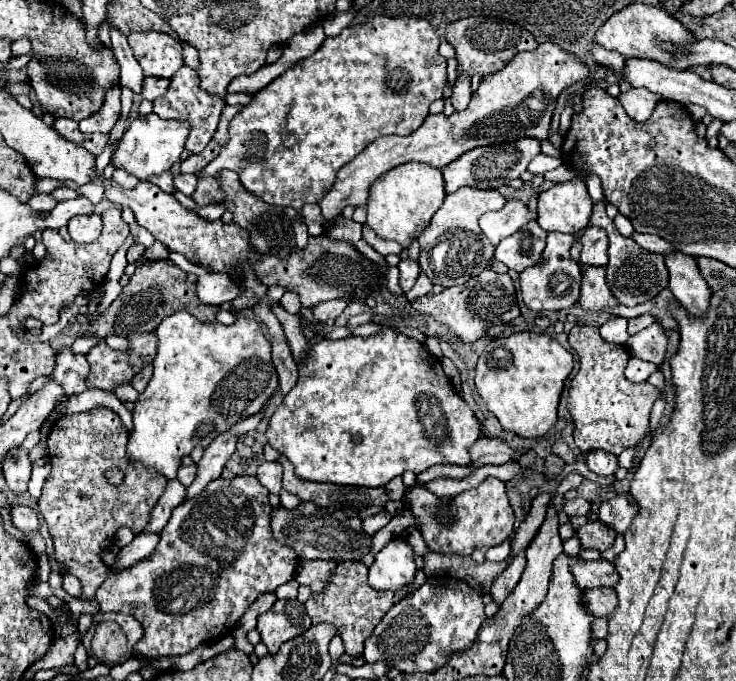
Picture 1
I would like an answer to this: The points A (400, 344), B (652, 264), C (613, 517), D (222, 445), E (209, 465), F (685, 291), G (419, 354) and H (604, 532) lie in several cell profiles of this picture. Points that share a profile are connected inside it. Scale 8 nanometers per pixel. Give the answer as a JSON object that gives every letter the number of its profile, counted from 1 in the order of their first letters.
{"A":1,"B":2,"C":3,"D":4,"E":4,"F":5,"G":1,"H":6}

